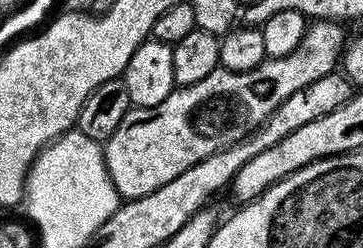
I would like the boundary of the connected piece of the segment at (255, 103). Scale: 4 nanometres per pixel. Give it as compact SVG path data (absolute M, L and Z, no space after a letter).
M313 20L304 33L302 43L298 43L298 47L294 47L294 51L290 51L290 55L268 57L258 67L241 73L221 67L210 75L206 75L206 79L202 79L202 83L173 89L172 94L158 107L129 109L126 119L122 119L122 123L118 123L118 131L114 131L114 135L110 135L110 139L103 142L102 145L104 162L117 193L124 199L150 195L150 191L158 191L158 187L162 187L162 183L170 183L170 179L182 175L182 171L186 171L186 167L194 167L194 163L230 147L234 143L245 141L259 125L266 123L266 119L270 119L272 112L282 102L290 99L290 95L294 95L294 91L314 83L314 79L322 79L322 75L330 72L329 66L336 67L341 64L341 54L332 53L332 45L328 40L331 37L342 36L343 27L345 26L339 20Z

